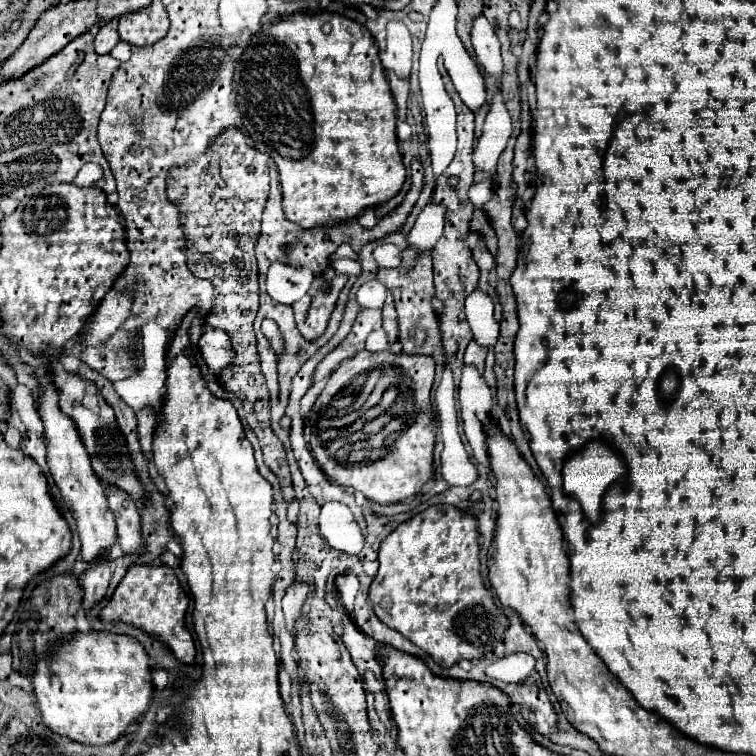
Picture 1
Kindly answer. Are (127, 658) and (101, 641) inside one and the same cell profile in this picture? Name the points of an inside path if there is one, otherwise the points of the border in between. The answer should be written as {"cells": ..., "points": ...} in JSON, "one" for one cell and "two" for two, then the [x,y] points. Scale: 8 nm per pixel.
{"cells":"one","points":[[122,663]]}

